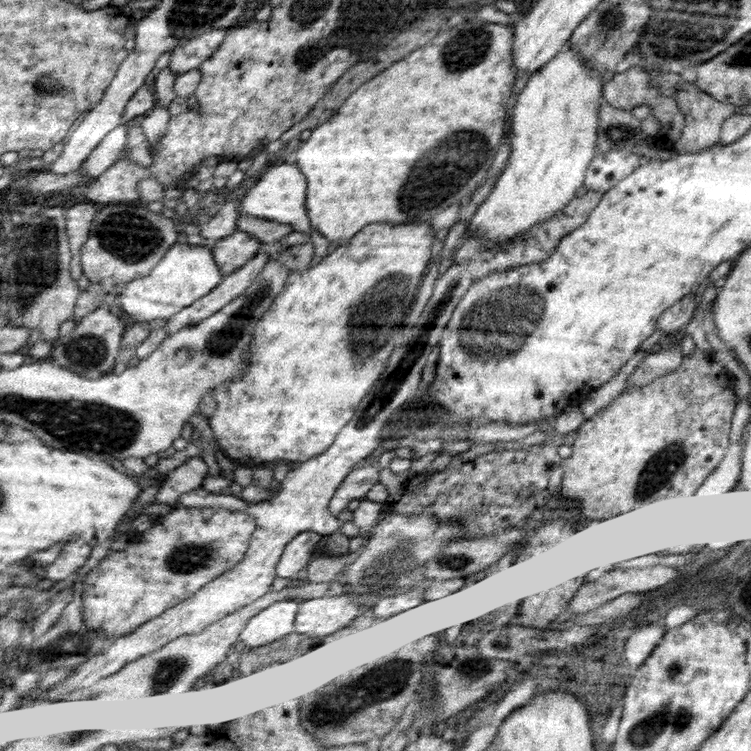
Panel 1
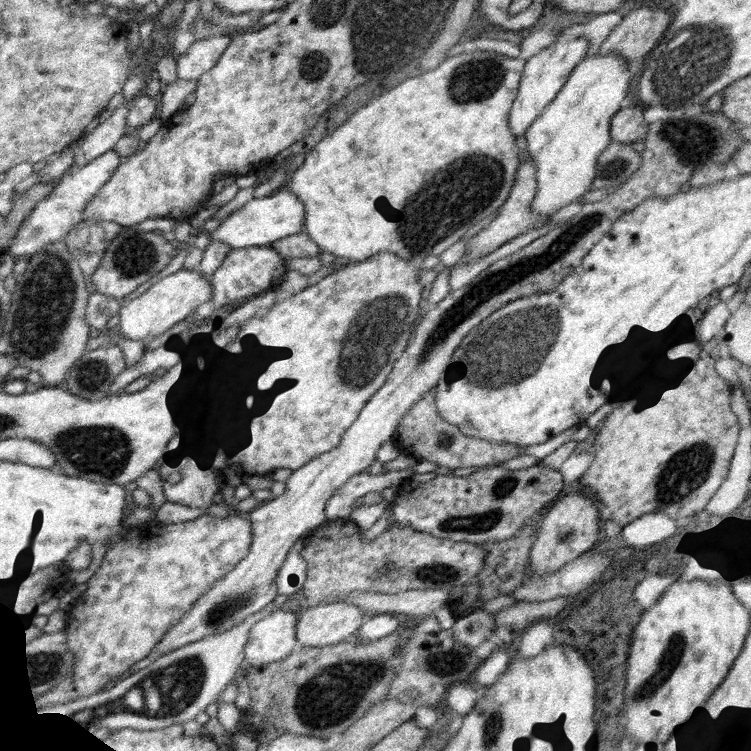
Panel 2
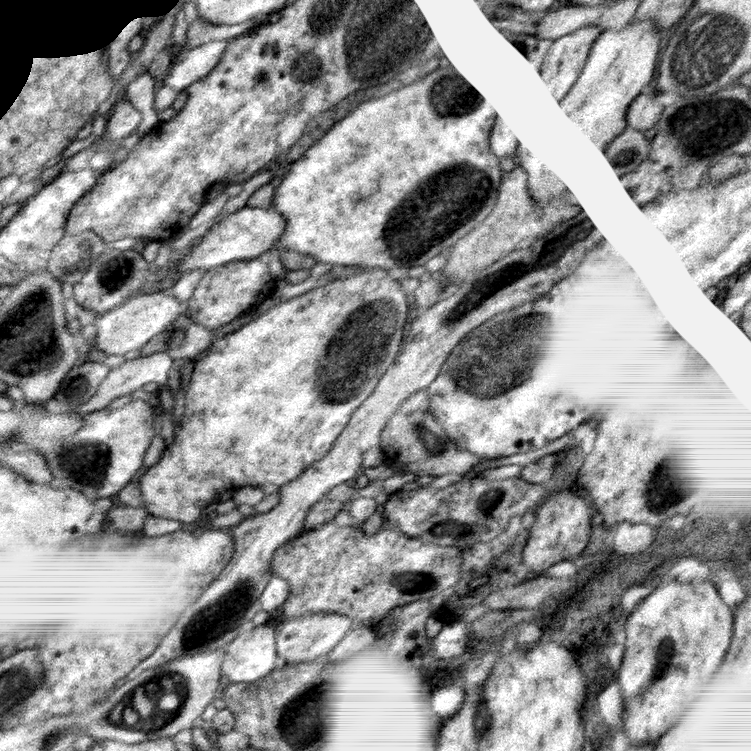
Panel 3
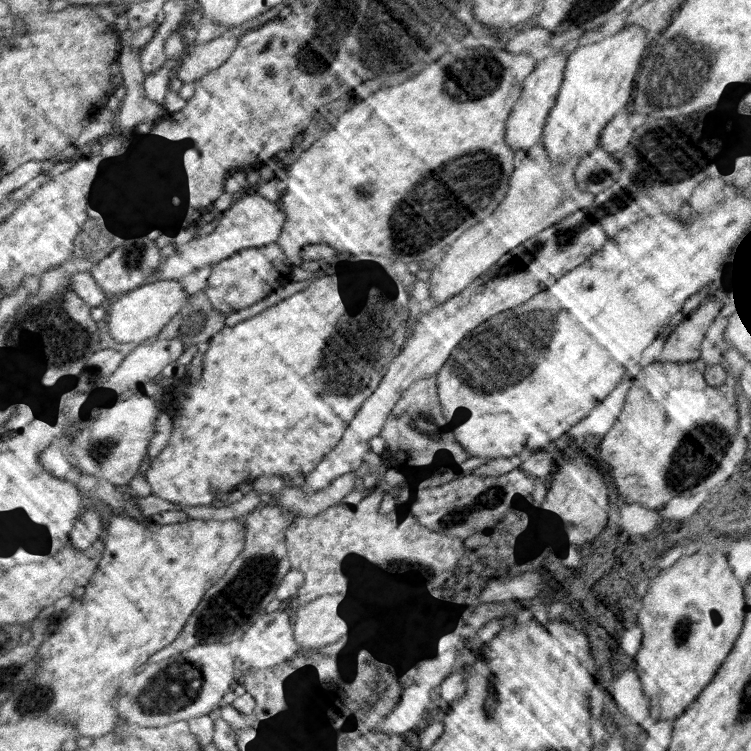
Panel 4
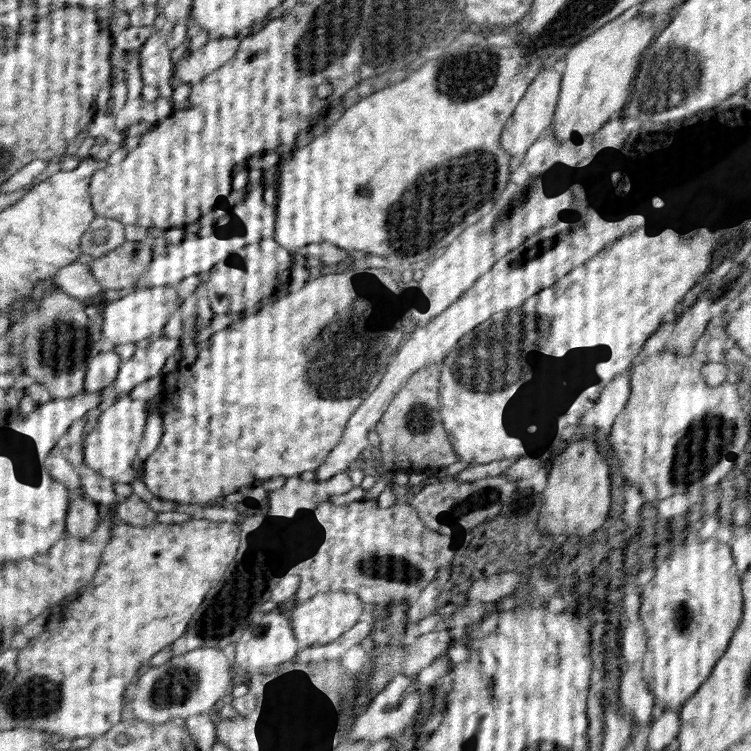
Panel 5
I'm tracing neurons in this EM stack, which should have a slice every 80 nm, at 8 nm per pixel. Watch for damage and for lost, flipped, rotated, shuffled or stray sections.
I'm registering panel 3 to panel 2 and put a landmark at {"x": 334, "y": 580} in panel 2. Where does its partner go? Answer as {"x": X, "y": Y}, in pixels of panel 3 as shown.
{"x": 319, "y": 593}

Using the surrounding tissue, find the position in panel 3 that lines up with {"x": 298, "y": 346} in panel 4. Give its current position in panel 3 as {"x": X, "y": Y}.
{"x": 284, "y": 358}

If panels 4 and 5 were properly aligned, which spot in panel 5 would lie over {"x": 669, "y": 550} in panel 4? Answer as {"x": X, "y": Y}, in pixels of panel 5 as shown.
{"x": 669, "y": 550}

